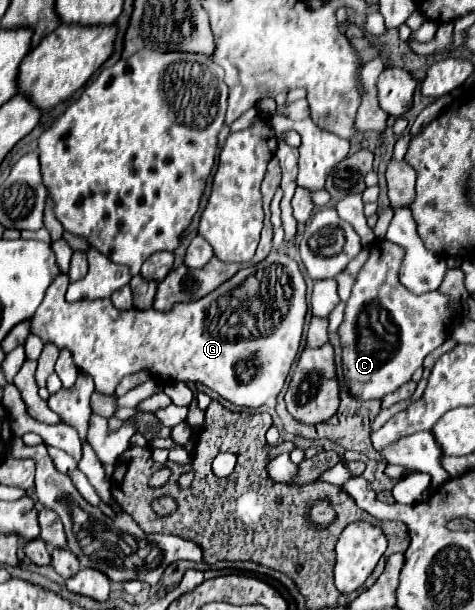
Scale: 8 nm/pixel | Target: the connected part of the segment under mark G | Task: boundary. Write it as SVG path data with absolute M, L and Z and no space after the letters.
M270 251L270 255L254 267L240 269L232 279L222 283L210 295L194 303L174 305L172 311L140 311L136 307L120 311L110 299L84 299L76 303L66 303L66 287L68 277L64 275L52 281L42 305L32 317L32 333L38 335L42 341L52 341L58 349L70 349L76 367L90 373L96 383L96 391L106 395L114 393L124 375L148 369L162 383L170 379L194 381L210 387L234 405L262 407L268 403L268 399L278 397L286 383L288 371L292 367L292 361L296 359L302 341L304 317L308 311L306 283L302 271L292 257L278 251Z

